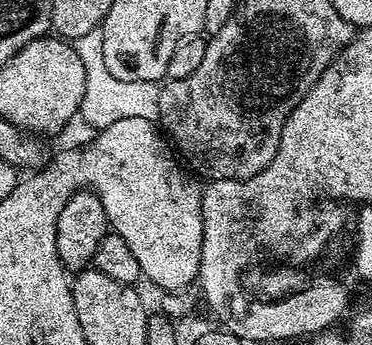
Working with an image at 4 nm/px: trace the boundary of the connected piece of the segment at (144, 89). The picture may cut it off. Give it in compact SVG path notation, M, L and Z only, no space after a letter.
M102 27L93 29L88 35L74 41L75 51L86 70L86 95L82 97L80 117L95 130L113 124L114 121L136 117L137 119L158 121L160 114L160 85L151 81L118 80L105 67L104 34Z

